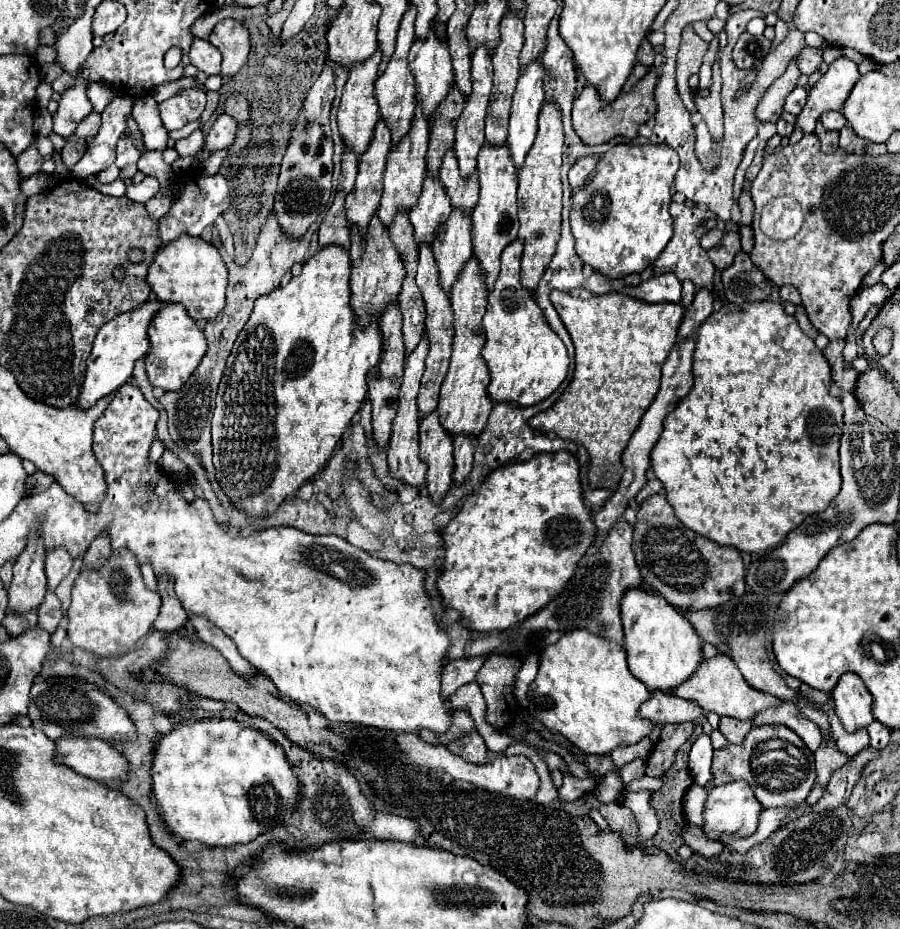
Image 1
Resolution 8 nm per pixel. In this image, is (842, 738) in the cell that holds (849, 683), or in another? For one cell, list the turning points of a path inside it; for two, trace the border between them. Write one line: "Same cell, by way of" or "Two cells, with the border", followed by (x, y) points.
Two cells, with the border (831, 701), (834, 703), (835, 715), (841, 720), (843, 727), (849, 733), (856, 733), (861, 729), (867, 728)

